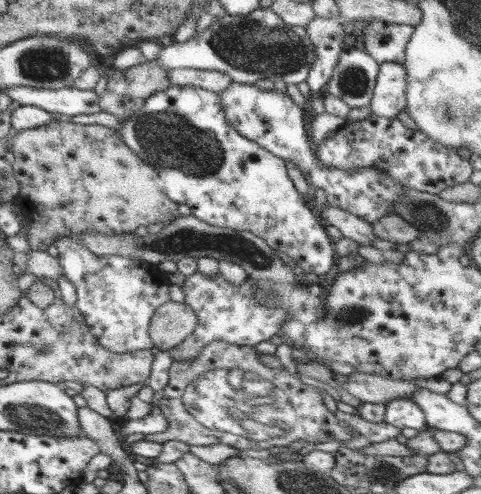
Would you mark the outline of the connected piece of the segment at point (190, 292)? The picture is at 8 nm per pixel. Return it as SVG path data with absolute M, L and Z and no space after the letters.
M198 270L186 277L182 285L185 294L184 303L192 307L198 317L193 333L185 338L178 346L169 350L174 361L188 361L201 353L203 346L211 342L224 341L230 344L248 345L254 347L259 342L269 340L274 334L280 335L281 322L292 318L286 310L279 306L267 306L257 302L252 294L249 278L238 287L228 283L219 273L218 277L205 277Z

